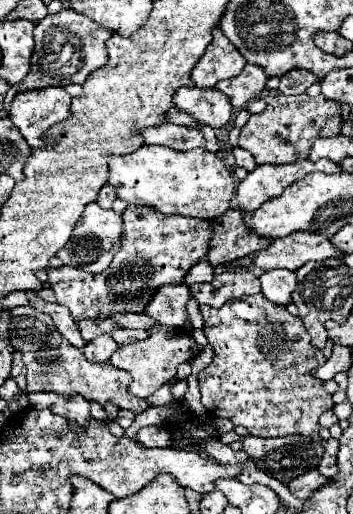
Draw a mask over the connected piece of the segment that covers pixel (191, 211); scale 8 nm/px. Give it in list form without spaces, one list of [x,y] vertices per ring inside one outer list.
[[[142,145],[124,157],[108,159],[108,183],[116,189],[118,199],[126,203],[144,203],[166,215],[188,215],[198,219],[214,219],[232,205],[236,181],[232,171],[220,157],[208,149],[172,151],[158,145]]]

